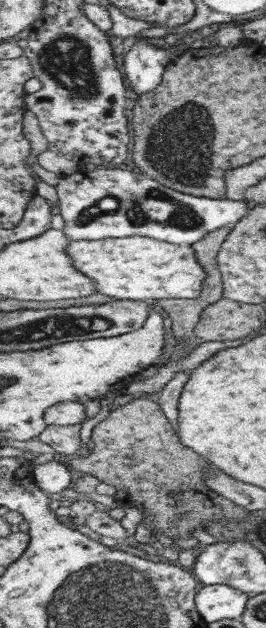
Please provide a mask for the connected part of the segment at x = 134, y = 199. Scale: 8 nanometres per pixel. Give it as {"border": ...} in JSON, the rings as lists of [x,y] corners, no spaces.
{"border":[[[130,168],[82,169],[76,174],[61,176],[56,191],[59,214],[66,219],[64,231],[76,242],[143,236],[193,246],[208,233],[226,225],[235,226],[250,211],[246,200],[186,194]]]}

